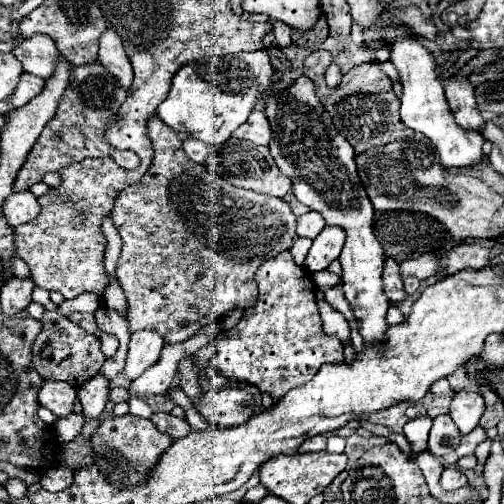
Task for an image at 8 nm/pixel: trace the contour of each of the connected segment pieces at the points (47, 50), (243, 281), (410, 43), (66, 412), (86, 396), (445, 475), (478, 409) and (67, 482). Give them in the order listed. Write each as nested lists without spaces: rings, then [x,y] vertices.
[[[36,34],[32,38],[22,40],[14,48],[14,56],[22,62],[24,72],[36,74],[44,80],[48,80],[54,74],[58,62],[62,60],[62,54],[58,52],[54,40],[44,34]]]
[[[156,114],[146,122],[154,158],[140,182],[120,190],[114,200],[112,220],[122,236],[122,254],[116,276],[128,300],[126,320],[130,334],[156,330],[166,344],[178,344],[200,332],[214,320],[222,320],[234,308],[248,310],[256,304],[258,286],[254,272],[276,254],[290,250],[296,242],[296,216],[282,198],[242,190],[224,178],[208,172],[202,164],[188,160],[178,134],[172,132]]]
[[[394,24],[382,26],[380,38],[384,42],[392,44],[390,62],[396,66],[396,70],[400,72],[400,78],[402,78],[402,86],[404,86],[402,108],[400,108],[402,122],[408,128],[428,136],[428,140],[436,146],[436,150],[440,154],[440,164],[444,168],[474,168],[474,166],[478,166],[484,160],[484,152],[482,152],[484,138],[476,136],[474,132],[464,132],[464,128],[460,128],[452,120],[452,112],[448,112],[448,102],[444,96],[442,82],[438,80],[434,56],[424,46],[420,46],[412,40],[410,30],[402,30]]]
[[[44,380],[38,394],[40,406],[52,410],[58,418],[68,418],[72,414],[74,400],[76,400],[76,388],[64,382]]]
[[[96,374],[92,380],[88,380],[80,390],[78,390],[78,398],[82,402],[82,414],[86,420],[96,420],[100,418],[100,414],[106,408],[108,402],[108,380],[100,374]]]
[[[446,468],[444,472],[442,472],[442,476],[440,476],[440,486],[444,488],[444,490],[456,490],[456,488],[462,488],[462,486],[466,486],[466,476],[464,476],[464,472],[462,470],[458,470],[458,468]]]
[[[466,390],[452,392],[450,398],[452,398],[450,416],[452,416],[454,424],[460,428],[462,434],[472,432],[478,426],[482,414],[486,410],[484,398],[478,392],[466,392]]]
[[[60,464],[60,466],[56,466],[56,468],[50,468],[50,470],[44,472],[42,478],[40,478],[42,488],[44,488],[44,490],[50,490],[50,492],[66,490],[68,486],[72,486],[72,482],[74,482],[74,472],[72,472],[68,466],[64,466],[64,464]]]

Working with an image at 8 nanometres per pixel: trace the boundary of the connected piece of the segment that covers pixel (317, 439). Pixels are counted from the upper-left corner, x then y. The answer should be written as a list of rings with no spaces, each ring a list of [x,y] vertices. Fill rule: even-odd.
[[[318,434],[318,436],[312,436],[312,438],[306,438],[300,446],[298,446],[298,452],[318,452],[318,450],[324,450],[326,448],[326,436]]]

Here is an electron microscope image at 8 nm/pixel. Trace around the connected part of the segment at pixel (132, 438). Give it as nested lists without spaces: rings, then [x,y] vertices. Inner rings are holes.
[[[124,414],[124,416],[112,416],[104,420],[94,432],[94,436],[90,438],[90,444],[94,450],[96,464],[100,464],[100,472],[104,472],[104,476],[108,476],[108,482],[120,490],[126,486],[136,488],[138,484],[144,484],[150,478],[160,456],[172,444],[172,436],[156,430],[156,426],[150,420],[138,418],[134,414]],[[102,452],[114,452],[118,454],[118,460],[106,458]]]

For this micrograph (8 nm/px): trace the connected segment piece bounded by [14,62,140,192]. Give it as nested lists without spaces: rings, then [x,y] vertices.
[[[100,62],[88,66],[74,66],[68,86],[58,102],[58,110],[54,118],[44,126],[38,142],[30,150],[28,160],[18,172],[18,178],[14,182],[14,192],[28,190],[32,184],[40,182],[44,174],[60,172],[68,164],[80,162],[84,158],[110,156],[124,169],[137,168],[140,159],[135,153],[110,148],[102,138],[104,124],[110,120],[110,114],[118,112],[118,108],[126,100],[126,94],[128,92],[124,92],[124,88],[120,88],[120,84],[112,76],[108,76],[106,68]]]

